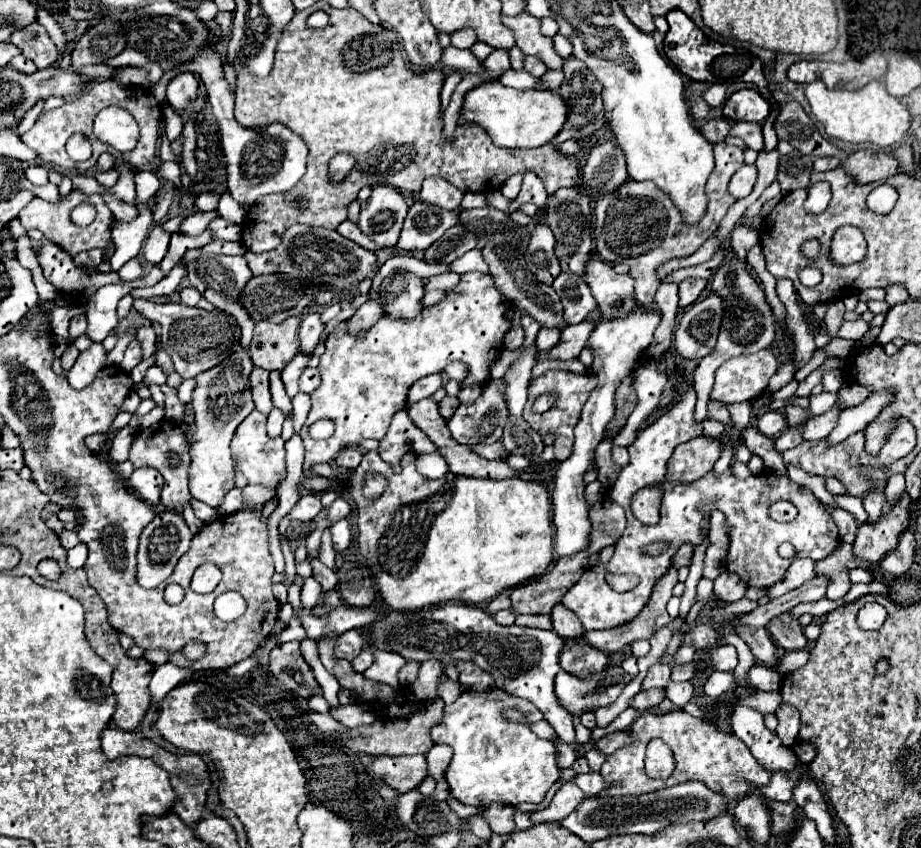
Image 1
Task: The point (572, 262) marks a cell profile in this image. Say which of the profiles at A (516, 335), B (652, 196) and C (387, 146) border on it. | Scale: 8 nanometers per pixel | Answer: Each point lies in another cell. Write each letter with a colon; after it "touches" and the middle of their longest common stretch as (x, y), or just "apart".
A: apart
B: touches (592, 230)
C: touches (562, 187)

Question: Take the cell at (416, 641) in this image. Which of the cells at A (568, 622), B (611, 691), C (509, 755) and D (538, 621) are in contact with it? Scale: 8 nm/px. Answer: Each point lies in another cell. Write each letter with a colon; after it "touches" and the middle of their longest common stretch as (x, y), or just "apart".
A: touches (559, 635)
B: touches (556, 696)
C: touches (522, 698)
D: touches (541, 628)

